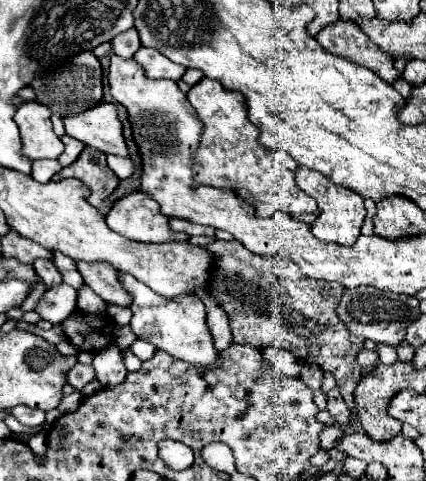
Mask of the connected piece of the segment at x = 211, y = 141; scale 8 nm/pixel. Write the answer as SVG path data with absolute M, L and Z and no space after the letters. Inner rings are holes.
M203 78L191 86L187 100L203 122L201 146L195 154L195 180L199 184L233 190L241 200L247 200L261 218L273 216L279 210L291 216L317 212L317 202L295 184L297 162L289 154L271 150L261 142L261 132L249 122L245 98L239 92L225 90L217 80Z

